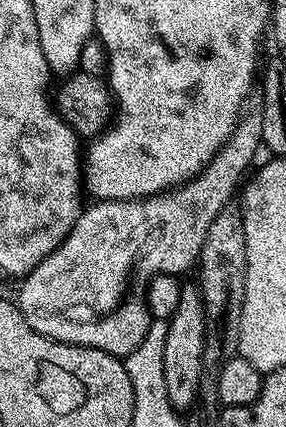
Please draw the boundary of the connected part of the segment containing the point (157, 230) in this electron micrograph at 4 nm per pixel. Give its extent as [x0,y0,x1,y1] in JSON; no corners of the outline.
[17,100,263,360]

